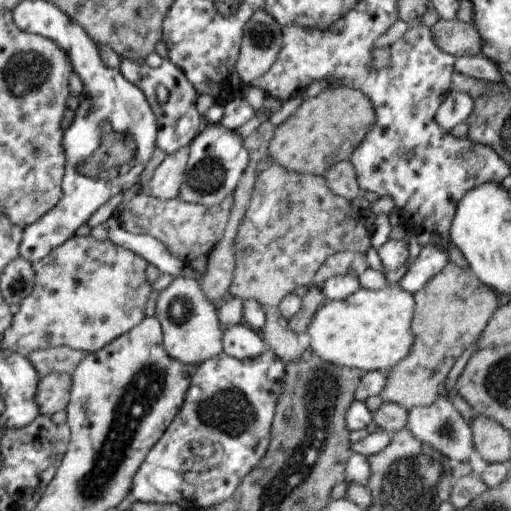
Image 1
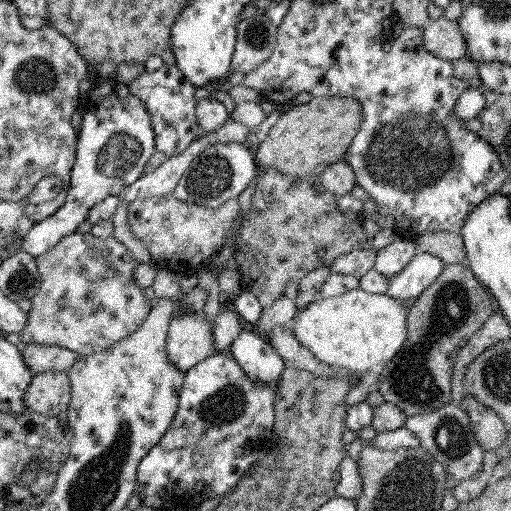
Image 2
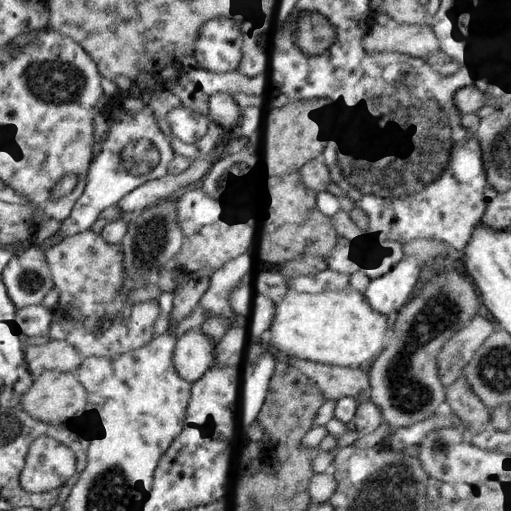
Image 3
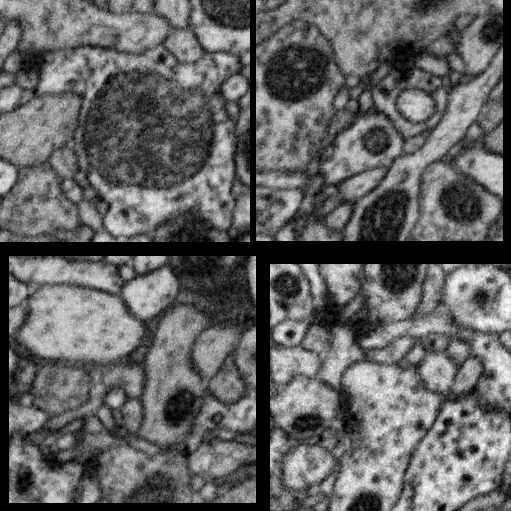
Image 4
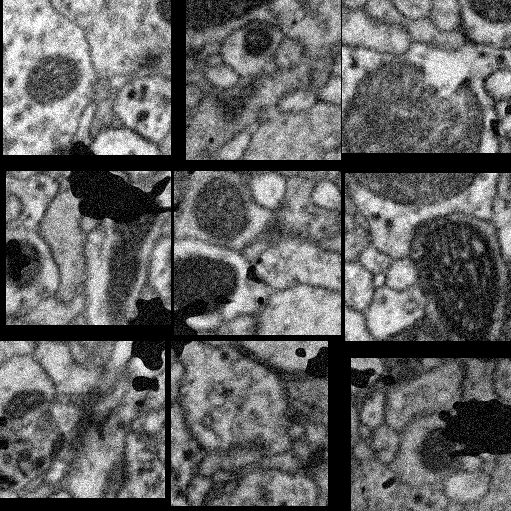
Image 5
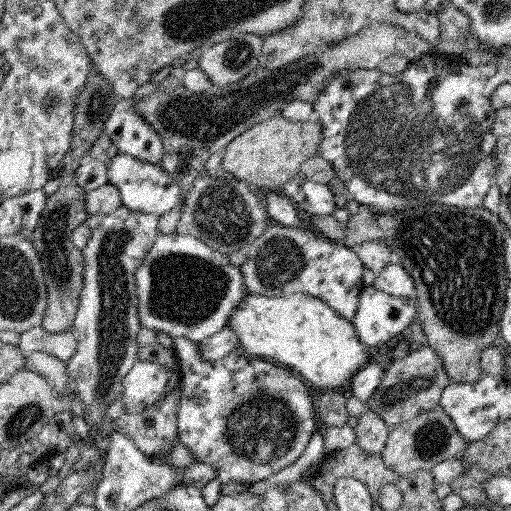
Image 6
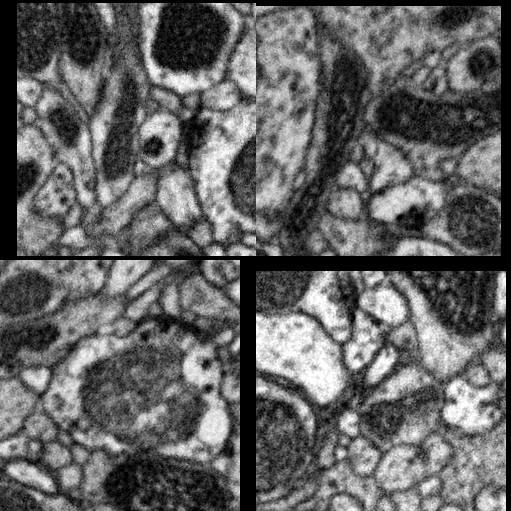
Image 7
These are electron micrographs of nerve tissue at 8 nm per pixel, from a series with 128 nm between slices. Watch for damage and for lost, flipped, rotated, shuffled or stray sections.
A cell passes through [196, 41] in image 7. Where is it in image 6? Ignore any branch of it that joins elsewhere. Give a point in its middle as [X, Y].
[189, 291]

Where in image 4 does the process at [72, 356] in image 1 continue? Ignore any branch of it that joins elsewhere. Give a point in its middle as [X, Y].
[285, 363]

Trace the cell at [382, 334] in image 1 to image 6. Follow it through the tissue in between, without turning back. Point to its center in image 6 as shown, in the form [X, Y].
[300, 332]

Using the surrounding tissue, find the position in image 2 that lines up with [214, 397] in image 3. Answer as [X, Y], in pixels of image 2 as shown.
[198, 394]

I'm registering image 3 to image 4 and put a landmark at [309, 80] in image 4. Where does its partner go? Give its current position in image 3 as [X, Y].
[72, 97]

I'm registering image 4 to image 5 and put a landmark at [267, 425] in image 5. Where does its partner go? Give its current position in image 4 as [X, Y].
[33, 422]

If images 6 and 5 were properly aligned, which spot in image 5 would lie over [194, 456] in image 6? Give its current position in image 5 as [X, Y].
[181, 451]

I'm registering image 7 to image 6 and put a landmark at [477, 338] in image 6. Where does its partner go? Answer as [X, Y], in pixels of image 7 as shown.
[472, 353]

